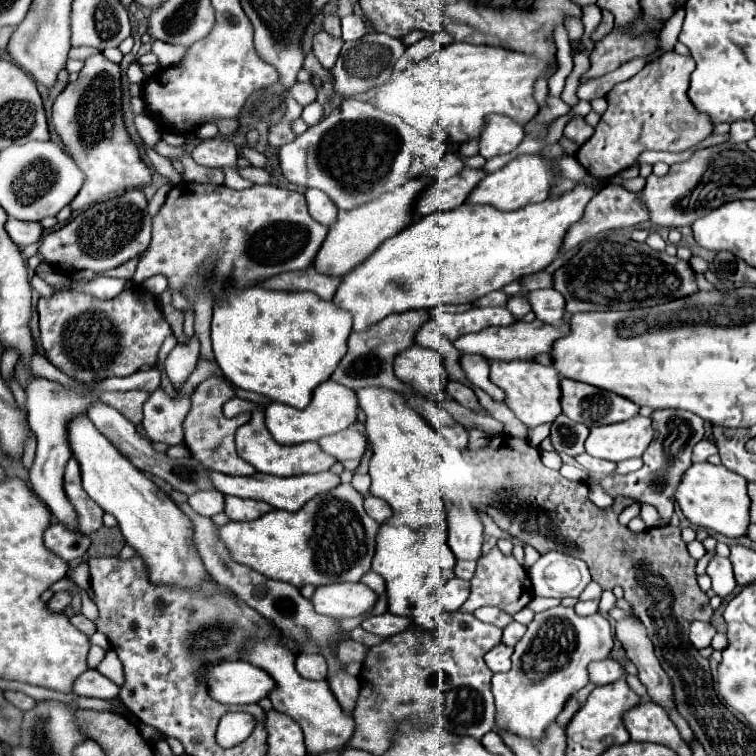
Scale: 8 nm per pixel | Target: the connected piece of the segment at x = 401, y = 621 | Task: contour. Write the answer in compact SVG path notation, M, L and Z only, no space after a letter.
M383 613L383 615L375 615L375 617L367 617L361 627L373 635L379 635L383 639L389 639L405 629L411 627L411 619L409 617L399 617L393 613Z

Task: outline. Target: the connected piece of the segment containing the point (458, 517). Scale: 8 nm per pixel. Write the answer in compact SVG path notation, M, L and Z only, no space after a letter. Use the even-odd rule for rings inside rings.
M467 505L449 507L449 547L457 559L477 561L481 557L483 525L477 511Z

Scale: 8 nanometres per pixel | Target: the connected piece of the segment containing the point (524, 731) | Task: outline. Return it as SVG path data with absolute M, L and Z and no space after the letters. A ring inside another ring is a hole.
M563 605L537 613L523 639L515 645L513 667L507 673L493 675L491 693L495 697L497 729L525 739L543 739L545 729L555 723L569 697L589 683L587 665L595 659L605 659L611 649L611 627L601 613L579 617L573 607ZM529 673L547 673L547 677L535 681L527 677Z

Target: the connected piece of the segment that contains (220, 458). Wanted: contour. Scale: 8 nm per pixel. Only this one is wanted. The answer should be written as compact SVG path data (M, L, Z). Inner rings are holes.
M209 377L205 379L191 395L191 409L183 421L185 431L185 445L191 449L191 455L197 457L207 469L221 471L227 475L253 475L257 473L253 465L243 461L235 451L235 431L251 419L251 413L241 413L233 419L227 419L223 415L223 403L233 399L235 391L229 381L221 377Z

